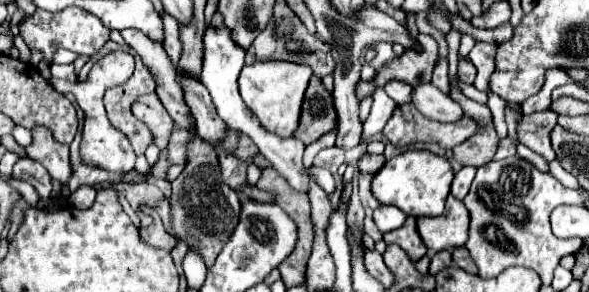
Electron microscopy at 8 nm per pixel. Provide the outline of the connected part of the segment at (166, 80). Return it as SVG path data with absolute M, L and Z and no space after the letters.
M123 29L123 39L129 47L133 47L143 63L149 67L155 83L157 83L157 97L159 101L163 103L163 107L169 111L171 119L187 129L187 113L189 113L189 107L183 99L183 89L179 85L179 79L177 79L177 71L175 71L175 65L171 63L171 59L167 57L163 45L155 45L155 41L151 41L149 37L145 37L145 33L137 31L137 29Z

